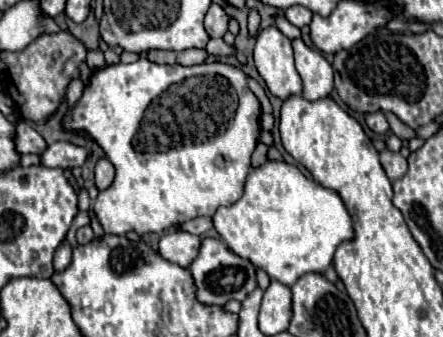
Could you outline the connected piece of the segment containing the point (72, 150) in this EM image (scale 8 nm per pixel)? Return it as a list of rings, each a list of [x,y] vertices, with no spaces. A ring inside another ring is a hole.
[[[55,142],[41,154],[43,166],[49,166],[49,168],[83,166],[85,158],[87,158],[87,150],[71,142]]]

